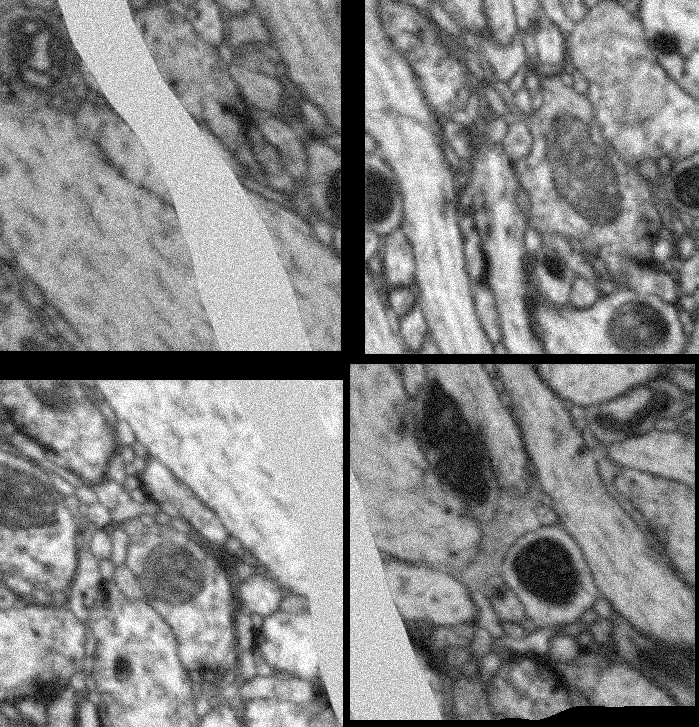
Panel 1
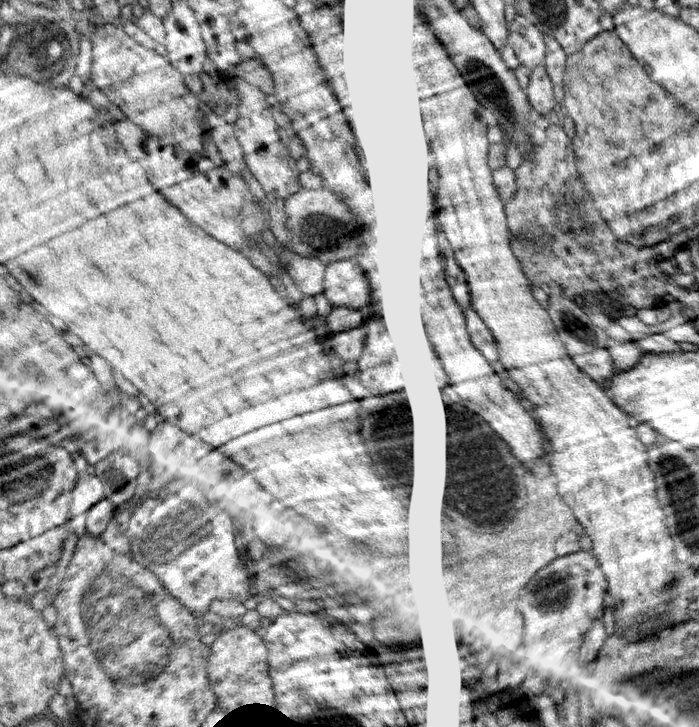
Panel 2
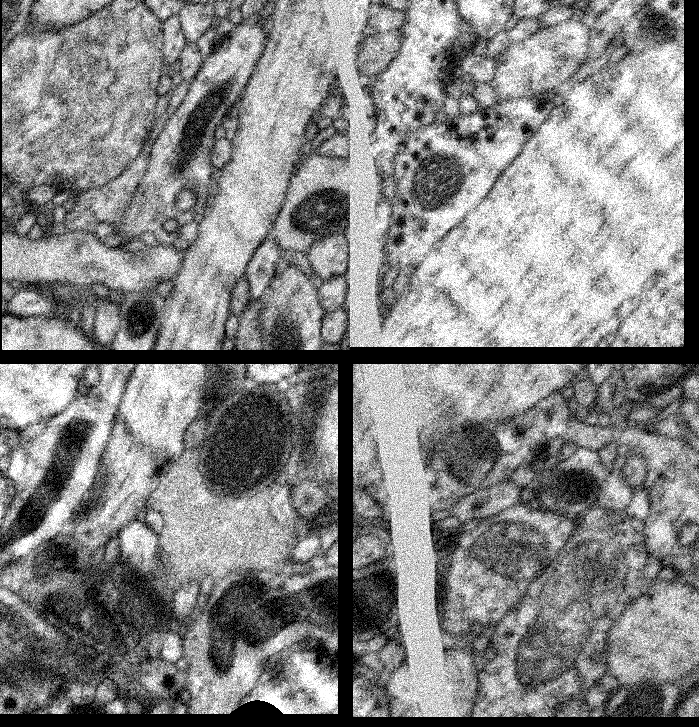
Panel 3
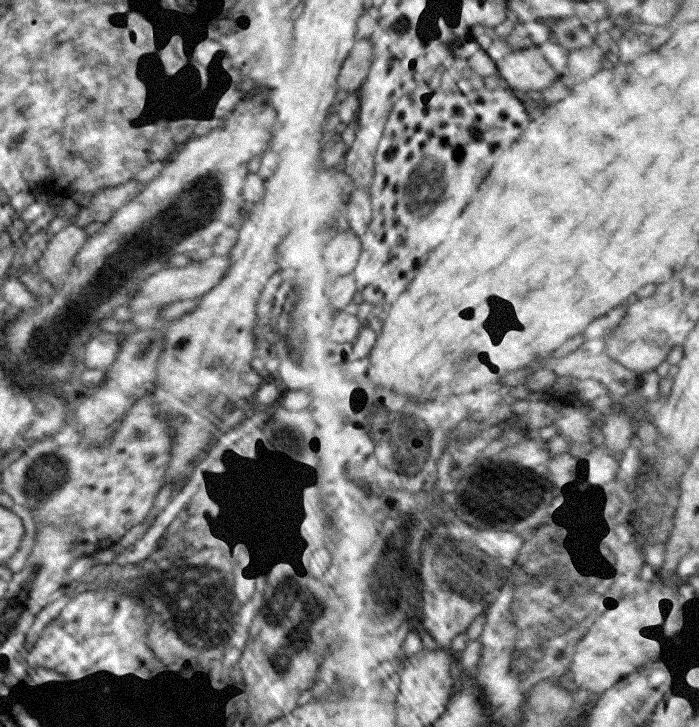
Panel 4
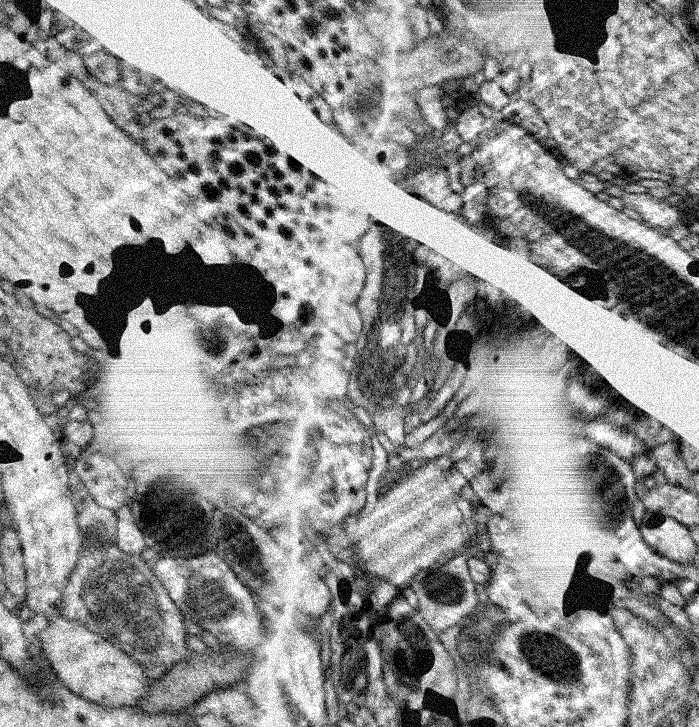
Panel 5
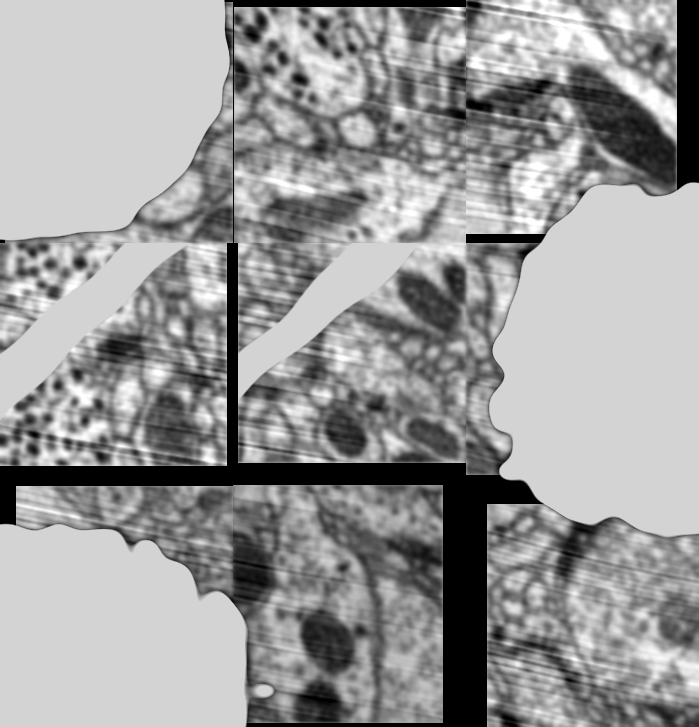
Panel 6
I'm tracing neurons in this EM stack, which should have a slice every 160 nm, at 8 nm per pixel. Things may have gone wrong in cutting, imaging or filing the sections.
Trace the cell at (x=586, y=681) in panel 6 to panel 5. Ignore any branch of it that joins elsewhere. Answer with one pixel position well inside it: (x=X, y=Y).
(x=521, y=112)

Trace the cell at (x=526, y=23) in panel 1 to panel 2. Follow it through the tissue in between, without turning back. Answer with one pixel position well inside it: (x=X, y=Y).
(x=527, y=44)

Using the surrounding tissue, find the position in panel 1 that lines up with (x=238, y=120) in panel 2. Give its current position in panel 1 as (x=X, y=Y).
(x=252, y=81)

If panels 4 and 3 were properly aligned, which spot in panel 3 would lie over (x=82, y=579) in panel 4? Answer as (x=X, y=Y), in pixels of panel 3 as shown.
(x=49, y=556)

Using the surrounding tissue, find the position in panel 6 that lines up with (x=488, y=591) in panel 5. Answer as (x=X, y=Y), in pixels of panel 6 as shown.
(x=281, y=574)

